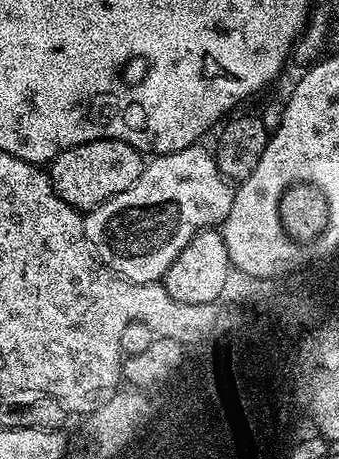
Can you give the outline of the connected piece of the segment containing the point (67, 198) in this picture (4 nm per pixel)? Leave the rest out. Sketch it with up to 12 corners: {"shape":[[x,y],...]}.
{"shape":[[103,138],[50,163],[56,195],[87,212],[126,192],[145,155]]}

